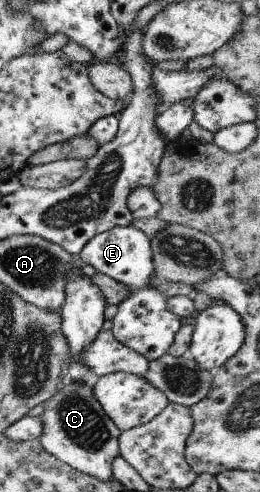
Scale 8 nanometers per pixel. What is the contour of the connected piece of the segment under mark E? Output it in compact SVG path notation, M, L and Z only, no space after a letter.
M113 226L111 230L93 235L76 258L79 264L89 264L97 273L113 278L127 290L126 297L116 304L117 310L110 319L111 334L119 344L152 361L165 354L171 346L180 327L180 318L167 310L165 296L161 296L158 289L149 242L150 239L134 226Z

